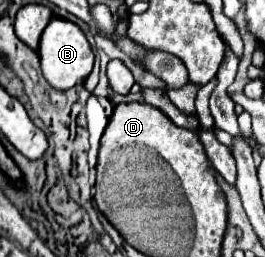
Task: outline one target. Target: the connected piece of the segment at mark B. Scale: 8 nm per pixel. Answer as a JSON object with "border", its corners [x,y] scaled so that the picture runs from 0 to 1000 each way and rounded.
{"border":[[[196,66],[181,105],[166,113],[143,214],[151,214],[151,261],[166,284],[166,307],[211,346],[264,346],[309,323],[340,292],[347,253],[355,253],[355,206],[309,113],[287,89],[226,74],[226,66]]]}

